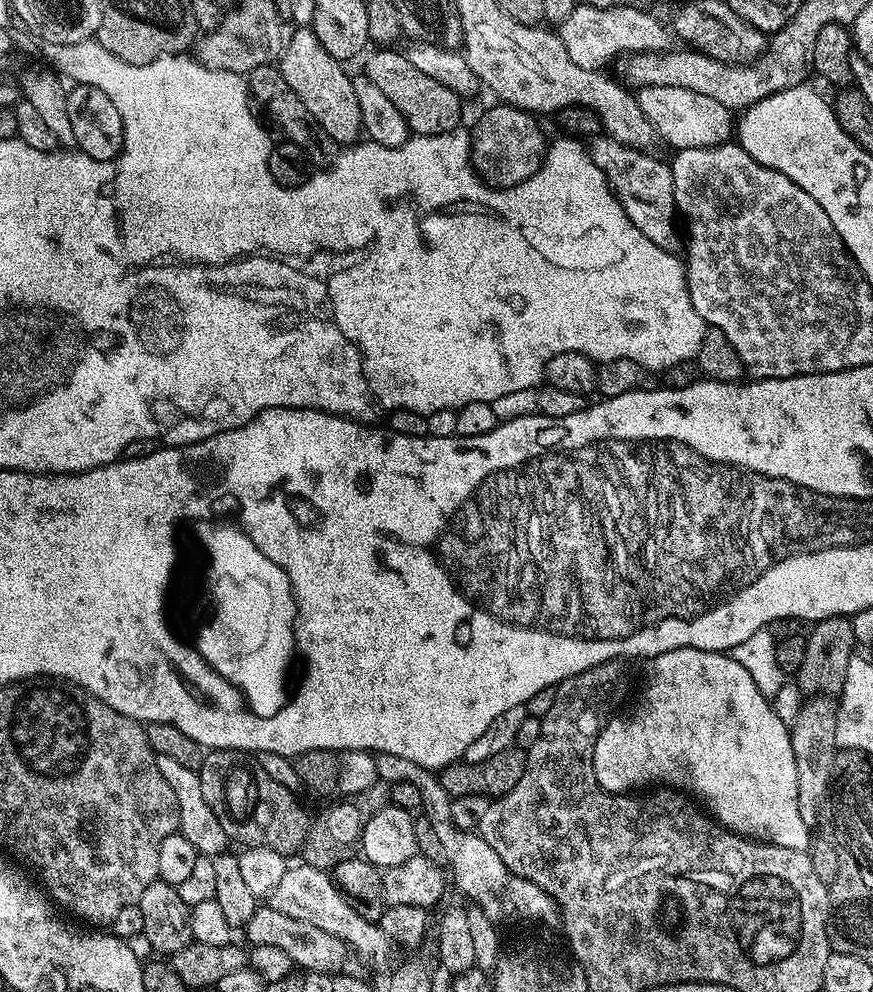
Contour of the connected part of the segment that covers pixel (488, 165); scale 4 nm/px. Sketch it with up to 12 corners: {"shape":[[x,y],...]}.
{"shape":[[496,102],[471,125],[472,166],[512,188],[539,170],[533,113]]}

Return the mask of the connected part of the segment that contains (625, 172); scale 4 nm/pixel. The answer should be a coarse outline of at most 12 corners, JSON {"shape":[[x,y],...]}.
{"shape":[[606,134],[586,151],[629,222],[679,253],[671,163]]}

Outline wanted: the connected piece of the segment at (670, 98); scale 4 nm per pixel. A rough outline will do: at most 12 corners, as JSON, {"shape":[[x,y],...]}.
{"shape":[[676,86],[635,98],[672,150],[733,139],[733,109]]}

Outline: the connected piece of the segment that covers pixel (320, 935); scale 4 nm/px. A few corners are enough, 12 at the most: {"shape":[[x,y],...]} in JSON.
{"shape":[[257,906],[242,935],[305,973],[343,973],[348,945],[309,920]]}

